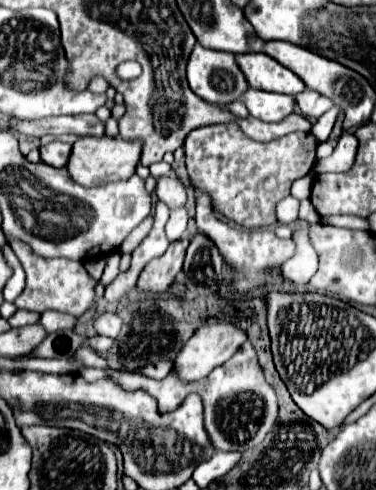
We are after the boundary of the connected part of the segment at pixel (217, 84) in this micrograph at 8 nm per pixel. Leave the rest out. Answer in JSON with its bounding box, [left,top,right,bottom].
[188,43,248,105]

